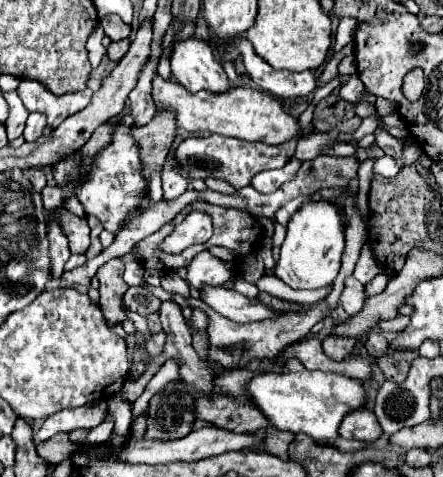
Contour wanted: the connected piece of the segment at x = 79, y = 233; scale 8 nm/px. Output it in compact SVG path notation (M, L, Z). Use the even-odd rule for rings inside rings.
M56 208L52 212L46 212L48 222L56 220L64 232L64 236L70 242L70 252L72 254L84 254L90 246L90 228L86 218L80 218L76 214L72 214L66 208Z

